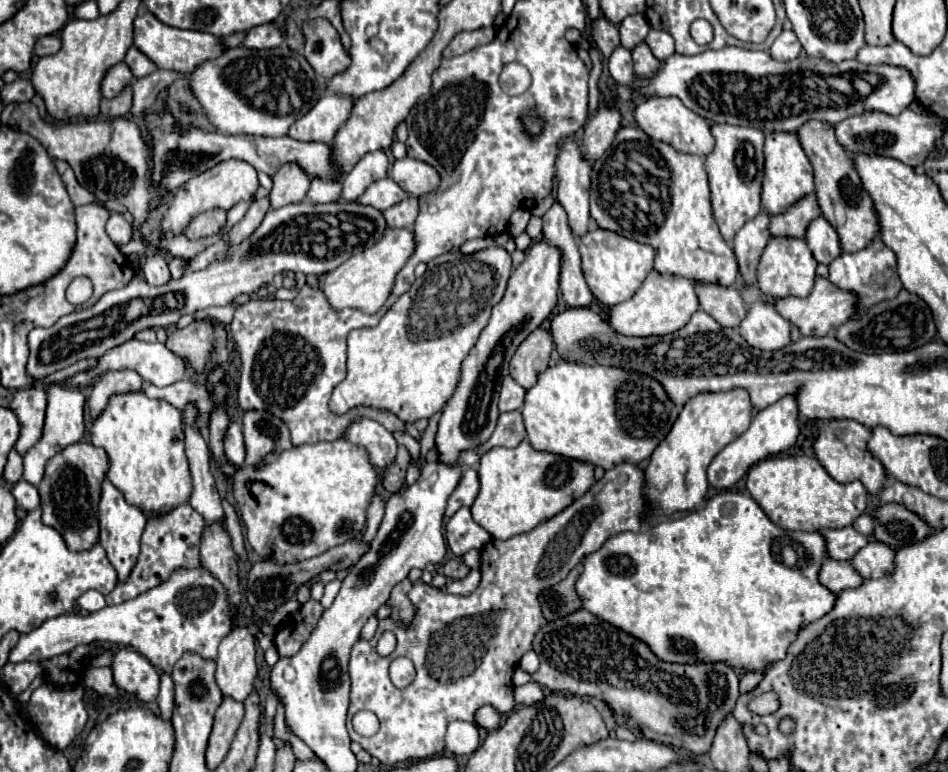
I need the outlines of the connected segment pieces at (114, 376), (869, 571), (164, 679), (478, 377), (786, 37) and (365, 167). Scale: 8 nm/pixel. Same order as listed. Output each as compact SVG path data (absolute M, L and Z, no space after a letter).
M108 370L108 372L104 372L96 380L90 400L88 400L92 418L96 418L106 408L108 398L112 394L132 392L132 390L140 390L140 388L142 388L142 378L134 370Z
M870 540L868 546L860 548L854 554L850 564L864 580L884 578L886 574L894 570L894 552L888 546L884 546L882 542Z
M168 674L160 676L160 694L158 694L158 706L164 720L170 720L172 708L174 708L174 684Z
M546 240L534 242L526 260L512 270L504 298L492 308L488 326L482 330L476 346L468 352L462 364L462 378L454 396L446 402L442 418L438 424L436 446L440 450L440 462L454 464L458 462L460 450L472 450L484 444L496 428L498 420L498 392L502 380L508 376L508 364L512 354L524 342L524 338L538 328L544 318L554 310L558 302L558 280L562 270L562 254L558 246L548 244Z
M784 30L772 44L772 56L776 60L782 60L782 62L798 58L800 50L802 50L802 46L800 46L800 42L792 30Z
M382 150L368 152L344 178L344 200L356 200L372 182L388 176L388 158Z

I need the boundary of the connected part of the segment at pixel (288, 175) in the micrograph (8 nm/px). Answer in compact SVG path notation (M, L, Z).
M284 164L276 176L272 178L274 188L270 192L270 206L272 208L282 208L286 204L296 204L302 202L308 186L310 186L310 178L308 174L304 174L304 170L300 170L300 166L296 164Z

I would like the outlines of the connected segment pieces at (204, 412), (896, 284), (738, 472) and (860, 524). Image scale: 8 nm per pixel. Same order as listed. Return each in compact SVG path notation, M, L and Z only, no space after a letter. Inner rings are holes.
M180 380L176 384L164 386L164 388L156 388L150 384L144 388L144 392L148 398L162 398L162 400L170 402L172 406L176 406L178 410L184 410L190 402L194 402L196 410L198 410L196 430L200 430L200 432L208 430L210 414L216 408L216 402L212 400L212 394L204 384L198 384L194 380Z
M878 236L866 248L854 252L854 254L840 254L836 260L830 262L828 270L830 270L828 280L832 284L836 284L838 288L844 288L844 290L852 290L858 296L858 312L854 314L854 318L864 314L870 306L878 304L880 300L894 298L902 288L902 284L896 276L896 254L888 246L884 246L884 242Z
M788 394L784 398L780 398L778 402L770 404L764 410L758 410L748 426L748 430L744 434L740 434L736 440L732 440L724 450L720 450L716 454L716 458L710 462L708 466L708 482L710 486L724 490L724 488L732 488L746 472L752 464L766 460L770 456L782 454L786 450L790 450L796 442L800 434L800 418L798 418L798 398L796 394Z
M866 512L866 514L862 514L862 516L860 516L860 518L854 522L854 528L856 528L860 534L872 534L874 524L876 524L874 516Z

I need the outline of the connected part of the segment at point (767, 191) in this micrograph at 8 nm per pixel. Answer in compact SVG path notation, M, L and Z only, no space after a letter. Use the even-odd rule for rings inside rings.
M772 132L766 136L764 146L764 182L762 182L762 206L768 214L782 214L792 204L814 192L814 172L808 156L804 154L798 136L794 132Z

